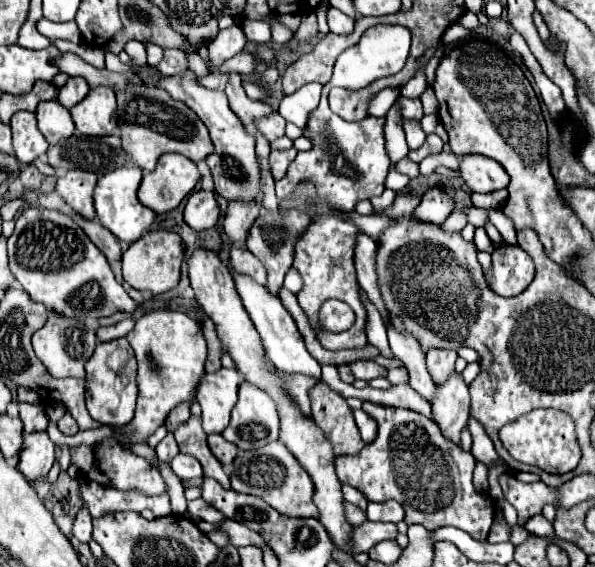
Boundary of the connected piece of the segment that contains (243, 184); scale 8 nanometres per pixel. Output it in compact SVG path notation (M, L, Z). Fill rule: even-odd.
M184 72L184 76L164 76L156 84L164 88L168 94L172 94L176 100L190 106L210 130L214 152L206 158L206 162L214 176L216 192L230 202L246 202L246 204L262 202L264 192L260 184L262 176L260 176L260 160L256 156L256 136L252 136L244 128L242 120L232 112L224 92L202 88L192 72Z

